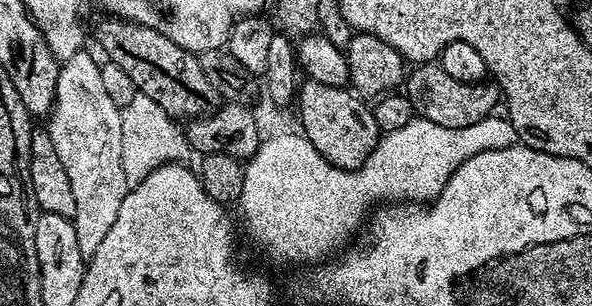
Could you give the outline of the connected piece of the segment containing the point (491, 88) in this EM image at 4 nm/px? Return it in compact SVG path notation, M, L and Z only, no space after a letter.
M438 63L421 64L410 69L405 80L405 95L413 102L416 117L429 122L437 122L437 126L446 128L464 128L481 122L500 107L501 93L499 85L494 82L469 84L457 82L457 78L445 74Z

